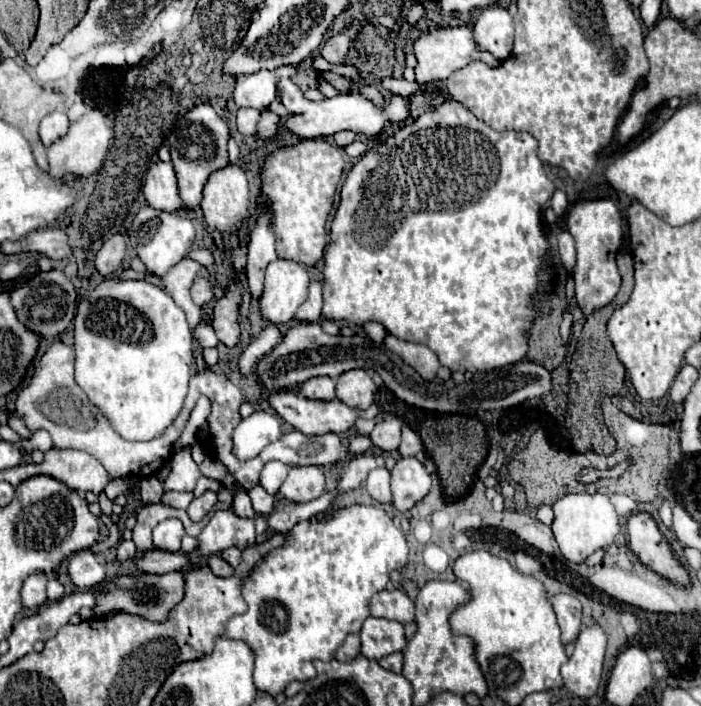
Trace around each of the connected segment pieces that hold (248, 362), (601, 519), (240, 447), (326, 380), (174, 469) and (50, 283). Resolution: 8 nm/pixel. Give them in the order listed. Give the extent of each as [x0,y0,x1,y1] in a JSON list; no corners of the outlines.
[[239,325,279,377],[551,493,621,563],[233,411,283,461],[299,377,335,401],[163,447,201,491],[11,271,77,339]]

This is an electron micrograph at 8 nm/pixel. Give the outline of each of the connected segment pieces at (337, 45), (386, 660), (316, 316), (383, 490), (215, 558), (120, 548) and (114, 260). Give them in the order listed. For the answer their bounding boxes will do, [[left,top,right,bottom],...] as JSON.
[[321,21,363,65],[379,653,403,673],[295,283,323,323],[367,467,391,503],[209,555,233,577],[117,541,137,563],[95,233,127,277]]

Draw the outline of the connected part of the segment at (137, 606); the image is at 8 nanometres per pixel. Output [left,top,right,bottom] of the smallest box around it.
[95,573,183,623]

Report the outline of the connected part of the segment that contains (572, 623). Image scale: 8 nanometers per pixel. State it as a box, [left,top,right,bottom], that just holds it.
[551,593,581,645]

